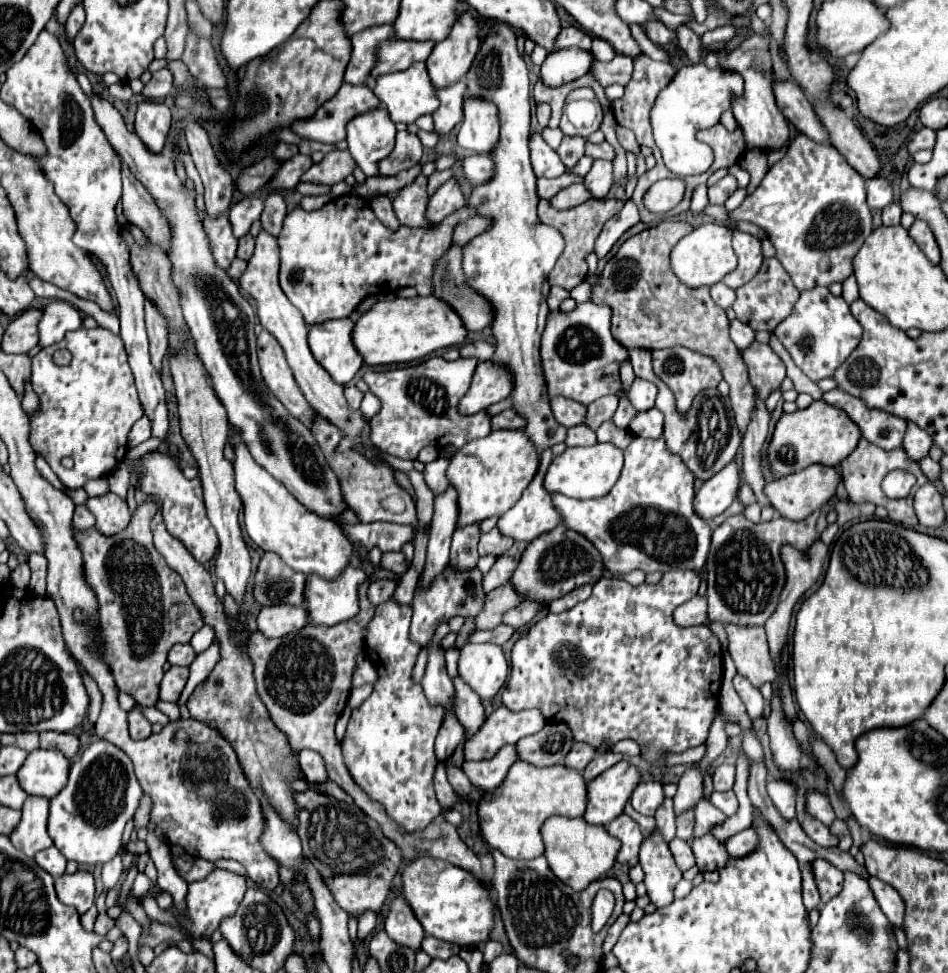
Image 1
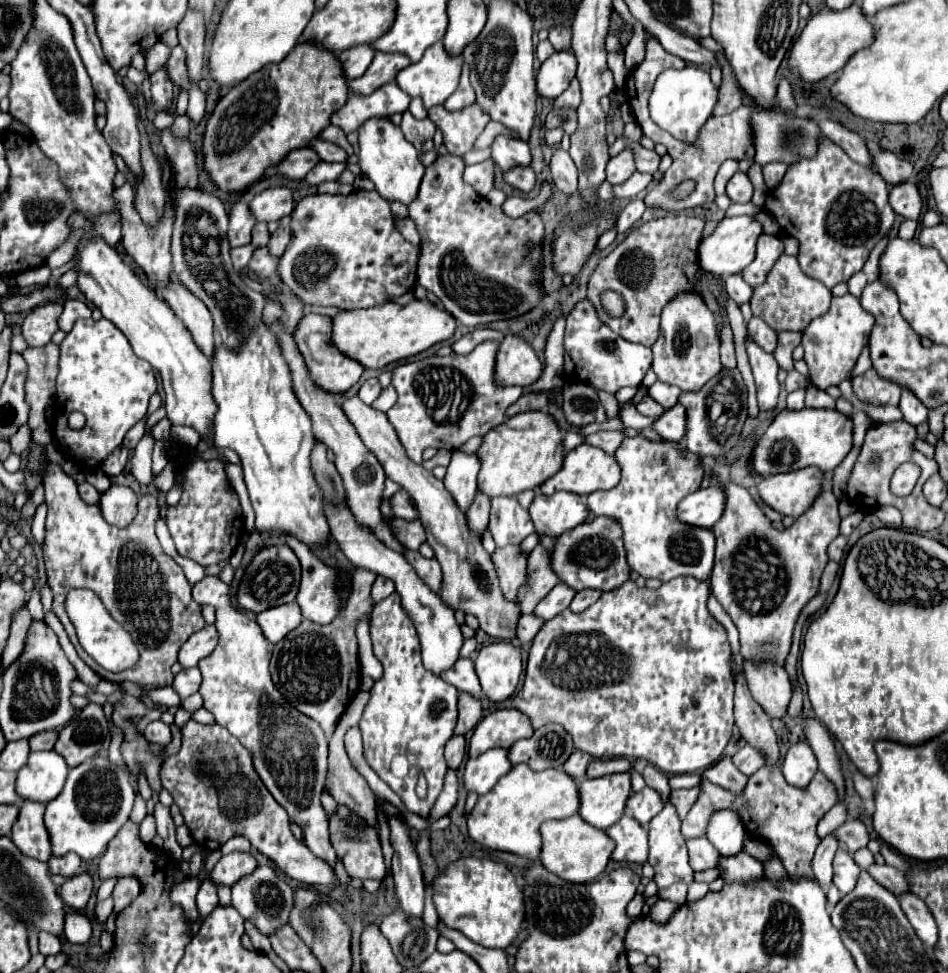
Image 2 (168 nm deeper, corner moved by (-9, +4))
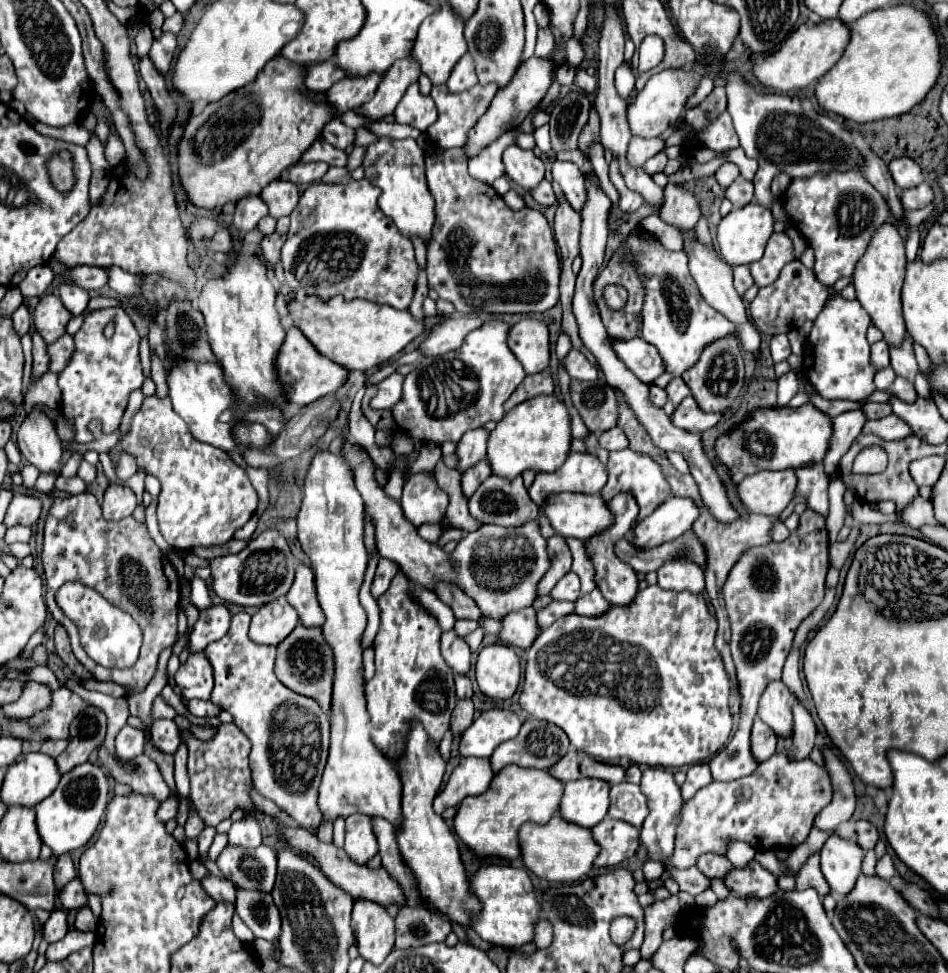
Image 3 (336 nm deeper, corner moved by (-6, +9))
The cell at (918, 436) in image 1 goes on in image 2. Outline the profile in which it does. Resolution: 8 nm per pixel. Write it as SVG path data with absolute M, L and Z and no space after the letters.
M903 389L903 395L901 395L901 403L899 403L899 409L903 413L903 419L913 425L913 427L919 427L921 423L929 423L929 417L927 417L927 407L917 401L917 397L913 393L909 393L907 389Z

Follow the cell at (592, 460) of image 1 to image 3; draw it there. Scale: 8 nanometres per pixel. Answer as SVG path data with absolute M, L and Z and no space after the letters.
M570 452L562 468L554 472L536 474L528 494L540 510L546 506L546 498L558 492L582 492L598 494L608 480L606 466L594 454Z

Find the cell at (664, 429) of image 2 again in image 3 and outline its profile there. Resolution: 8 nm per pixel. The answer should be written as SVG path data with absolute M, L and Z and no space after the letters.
M688 396L676 408L672 422L678 428L688 430L688 432L704 432L704 430L716 426L722 416L724 416L724 412L702 412L702 408L698 408L694 396Z

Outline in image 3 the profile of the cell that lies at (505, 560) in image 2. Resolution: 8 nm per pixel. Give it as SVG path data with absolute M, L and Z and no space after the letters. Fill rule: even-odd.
M344 436L344 456L354 468L356 488L364 498L366 512L372 516L376 526L376 548L382 558L390 558L398 564L398 568L418 586L432 590L438 582L454 584L464 590L478 608L494 618L502 620L502 616L532 606L536 598L536 586L540 578L550 568L550 556L546 550L546 538L542 538L538 520L530 524L522 524L518 528L502 528L502 526L480 526L474 532L468 532L456 546L452 554L446 554L440 546L422 540L416 532L416 526L406 520L398 502L390 500L384 490L374 480L374 466L368 454L362 454L358 444L352 444ZM494 564L494 566L492 566ZM514 564L514 576L502 576L502 566ZM500 566L500 568L498 568Z

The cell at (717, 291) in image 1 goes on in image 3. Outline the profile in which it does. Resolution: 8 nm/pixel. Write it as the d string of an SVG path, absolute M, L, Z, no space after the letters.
M736 266L734 268L734 288L740 292L740 296L754 284L754 278L750 274L748 266Z

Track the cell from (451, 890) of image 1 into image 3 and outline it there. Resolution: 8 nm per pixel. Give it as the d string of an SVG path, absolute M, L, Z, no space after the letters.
M506 864L482 866L476 876L470 878L470 890L484 904L482 912L474 916L472 924L482 940L506 948L520 948L534 940L534 926L540 918L540 904L536 900L532 880L524 868L512 868Z

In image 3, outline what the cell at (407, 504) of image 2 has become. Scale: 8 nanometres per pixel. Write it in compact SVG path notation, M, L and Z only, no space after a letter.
M418 472L412 474L404 484L402 494L402 510L406 518L420 526L424 522L438 524L448 508L448 494L438 486L434 472Z

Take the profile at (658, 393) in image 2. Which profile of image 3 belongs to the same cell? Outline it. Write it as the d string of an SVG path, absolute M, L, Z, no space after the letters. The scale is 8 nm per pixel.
M674 378L668 386L666 386L666 392L668 392L668 398L674 406L678 406L688 394L690 394L690 388L686 388L686 382L682 378Z

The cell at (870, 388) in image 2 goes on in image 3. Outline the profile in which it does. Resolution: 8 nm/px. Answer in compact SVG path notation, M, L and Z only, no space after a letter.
M884 340L876 342L872 346L872 362L876 366L876 370L882 370L886 366L890 366L890 356L888 356L888 344Z

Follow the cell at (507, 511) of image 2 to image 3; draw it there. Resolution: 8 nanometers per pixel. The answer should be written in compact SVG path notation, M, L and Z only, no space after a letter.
M488 476L478 490L474 492L474 496L468 498L468 510L470 516L476 518L482 524L500 524L500 526L522 526L530 520L538 518L538 506L530 500L522 476L518 476L518 480L502 480L500 476Z

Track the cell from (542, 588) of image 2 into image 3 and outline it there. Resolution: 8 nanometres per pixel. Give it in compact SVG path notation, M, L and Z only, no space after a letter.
M552 536L548 540L550 546L550 556L552 556L552 566L550 570L544 574L544 578L538 584L538 596L546 596L550 594L550 590L554 588L554 584L570 572L572 566L572 556L570 556L570 548L566 546L566 540L562 536Z

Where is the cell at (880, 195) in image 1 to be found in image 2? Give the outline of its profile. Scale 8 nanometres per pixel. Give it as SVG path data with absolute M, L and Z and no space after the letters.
M913 181L893 185L889 191L889 203L893 211L905 219L917 219L921 215L921 195Z

